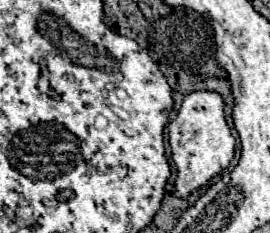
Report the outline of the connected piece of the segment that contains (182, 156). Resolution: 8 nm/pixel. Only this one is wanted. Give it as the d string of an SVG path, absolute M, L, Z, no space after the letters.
M196 91L184 97L184 103L176 115L176 119L168 125L168 143L170 143L170 151L172 151L172 161L176 165L176 181L174 181L174 195L180 199L186 199L192 191L200 189L202 185L206 185L214 175L218 175L220 171L224 171L232 157L234 157L234 137L230 133L230 127L226 125L226 117L224 117L224 99L218 93L212 91Z

